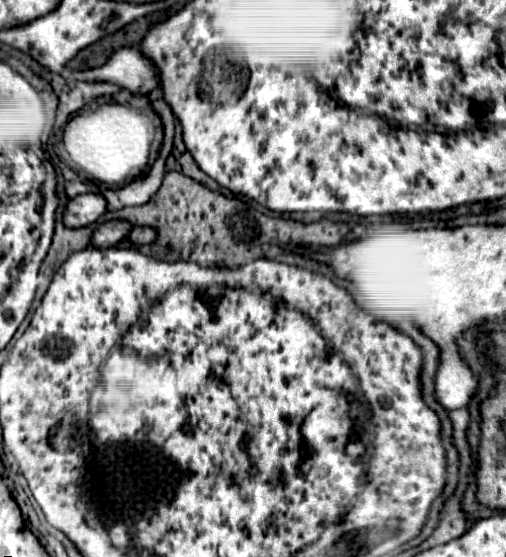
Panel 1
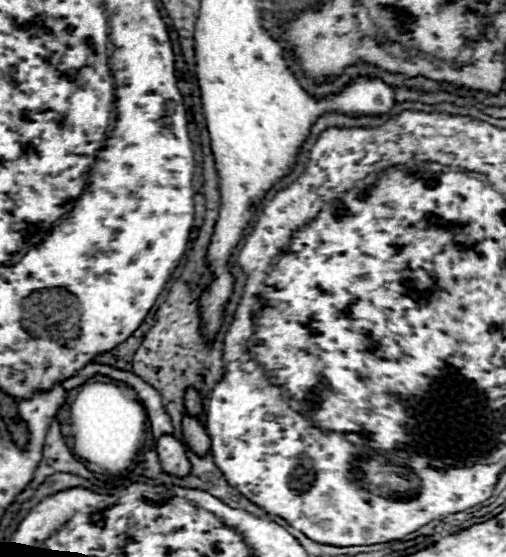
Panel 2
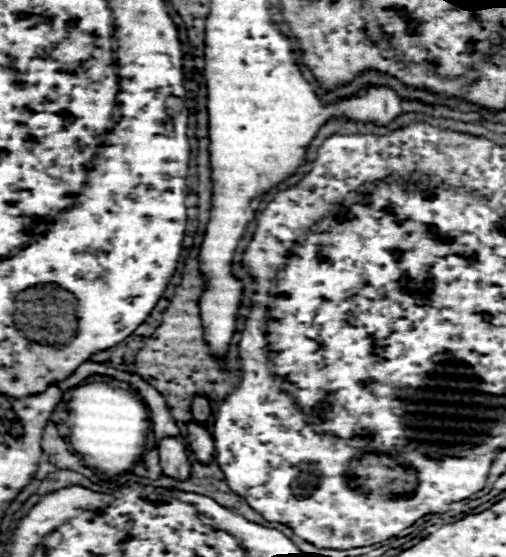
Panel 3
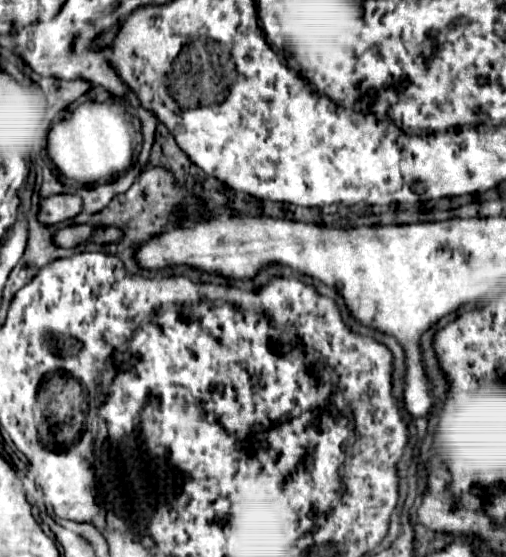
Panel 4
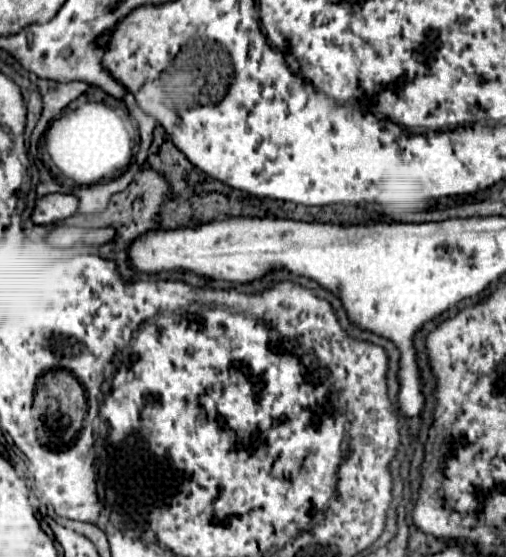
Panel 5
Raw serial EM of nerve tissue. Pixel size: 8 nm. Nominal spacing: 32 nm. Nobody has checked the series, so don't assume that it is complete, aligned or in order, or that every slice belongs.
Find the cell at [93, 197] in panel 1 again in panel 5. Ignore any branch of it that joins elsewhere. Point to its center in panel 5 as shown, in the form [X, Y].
[51, 210]

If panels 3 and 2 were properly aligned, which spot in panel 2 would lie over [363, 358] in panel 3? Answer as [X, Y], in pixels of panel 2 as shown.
[359, 351]

